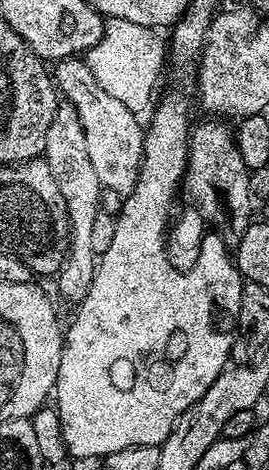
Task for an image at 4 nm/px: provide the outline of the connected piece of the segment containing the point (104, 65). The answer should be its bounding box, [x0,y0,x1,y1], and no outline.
[84,18,168,115]

